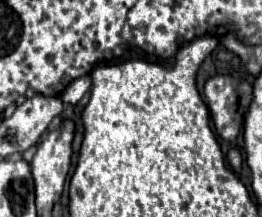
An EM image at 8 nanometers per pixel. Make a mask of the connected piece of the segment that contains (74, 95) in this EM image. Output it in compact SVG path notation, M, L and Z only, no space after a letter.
M81 76L81 78L73 80L73 82L65 88L65 92L61 94L61 100L63 100L65 104L77 104L89 88L91 88L91 78L89 78L89 76Z

